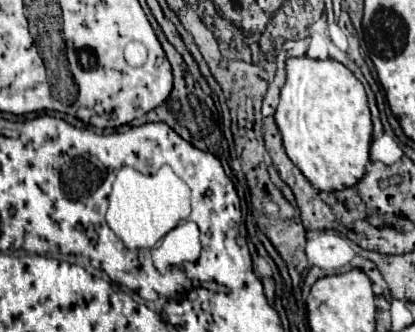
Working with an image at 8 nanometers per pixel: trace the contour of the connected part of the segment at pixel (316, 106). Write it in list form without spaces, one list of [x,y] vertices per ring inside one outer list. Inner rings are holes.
[[[286,59],[286,85],[276,109],[276,125],[290,161],[318,191],[338,191],[356,185],[370,161],[372,121],[364,85],[334,59]]]

